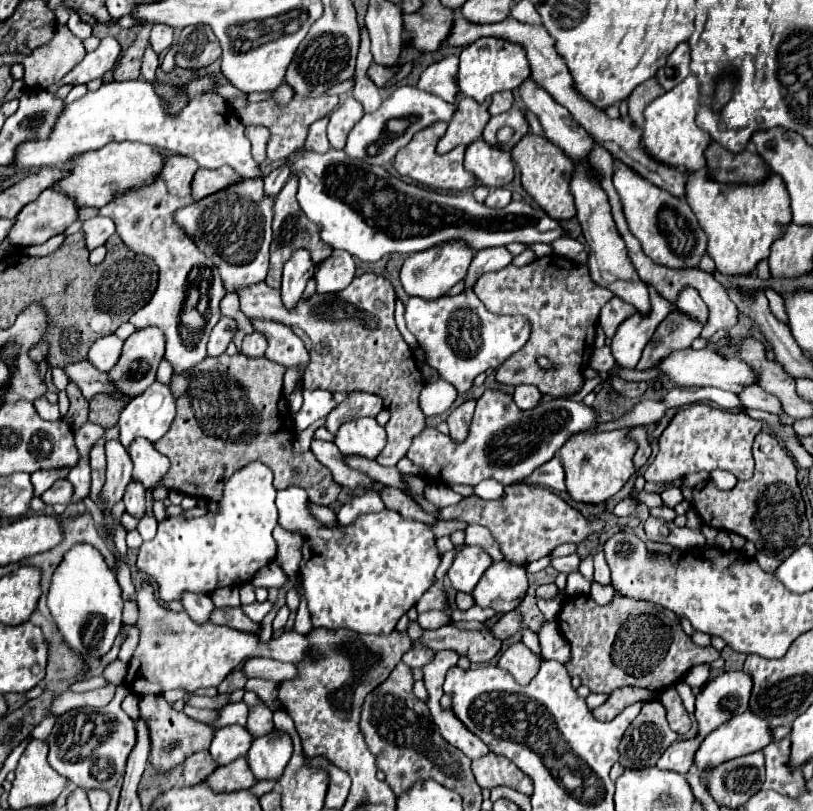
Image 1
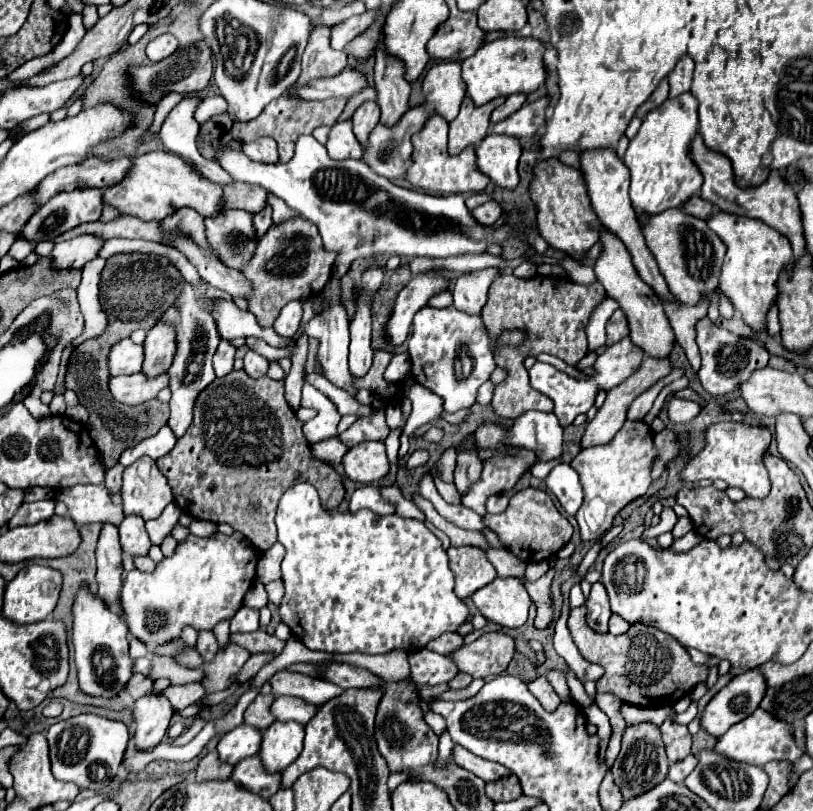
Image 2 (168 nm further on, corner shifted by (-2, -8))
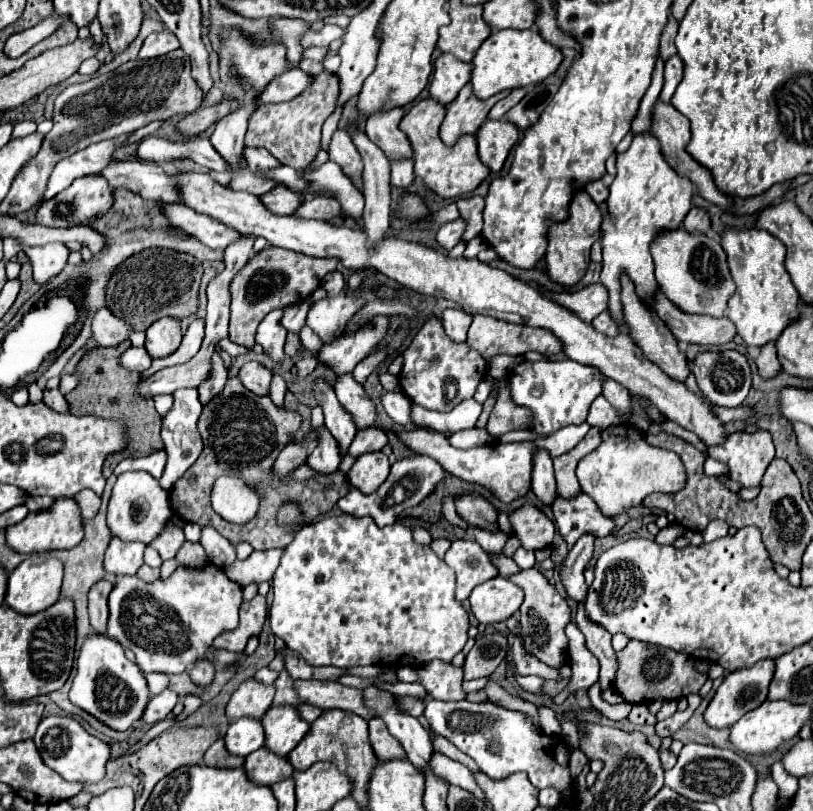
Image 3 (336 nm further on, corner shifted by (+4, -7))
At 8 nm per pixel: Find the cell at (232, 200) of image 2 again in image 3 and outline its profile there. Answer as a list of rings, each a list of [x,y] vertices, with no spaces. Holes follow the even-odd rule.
[[[276,186],[270,192],[260,196],[260,202],[274,214],[290,214],[294,212],[294,208],[302,202],[300,196],[294,196],[294,192],[290,192],[288,188]]]

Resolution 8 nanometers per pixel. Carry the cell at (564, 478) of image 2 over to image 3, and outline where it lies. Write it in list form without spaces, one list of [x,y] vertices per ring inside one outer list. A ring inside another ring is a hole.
[[[578,492],[572,498],[556,496],[552,510],[556,526],[568,542],[568,548],[574,546],[582,532],[592,532],[594,536],[608,536],[614,528],[614,522],[602,516],[594,500],[584,492]]]

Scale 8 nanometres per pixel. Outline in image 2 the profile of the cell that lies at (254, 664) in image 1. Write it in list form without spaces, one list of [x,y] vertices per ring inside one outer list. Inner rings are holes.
[[[278,671],[270,679],[270,683],[272,683],[274,695],[300,697],[312,705],[324,705],[326,701],[342,693],[342,689],[338,685],[332,685],[330,681],[314,679],[314,677],[306,677],[306,675],[290,673],[290,671]]]

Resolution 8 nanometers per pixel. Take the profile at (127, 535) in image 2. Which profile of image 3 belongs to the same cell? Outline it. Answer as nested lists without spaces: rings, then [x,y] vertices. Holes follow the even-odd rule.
[[[114,536],[104,556],[104,568],[116,576],[136,574],[144,562],[142,560],[144,550],[146,550],[146,544],[142,542],[124,542]]]

